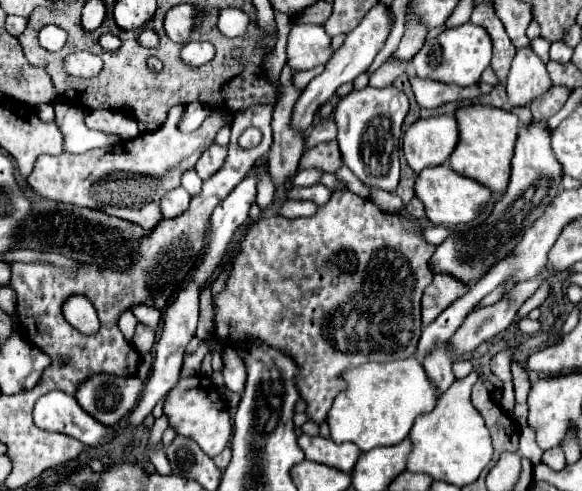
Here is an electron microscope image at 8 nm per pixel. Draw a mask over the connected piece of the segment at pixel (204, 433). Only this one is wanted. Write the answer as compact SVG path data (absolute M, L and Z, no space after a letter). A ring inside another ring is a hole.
M208 376L180 378L180 382L174 386L174 390L170 390L170 394L164 400L164 414L168 416L168 422L178 436L194 440L210 458L220 454L230 442L232 436L230 412L228 406L220 400L216 386Z

